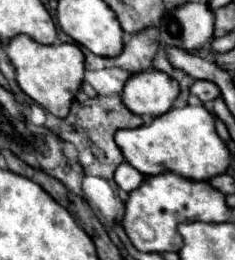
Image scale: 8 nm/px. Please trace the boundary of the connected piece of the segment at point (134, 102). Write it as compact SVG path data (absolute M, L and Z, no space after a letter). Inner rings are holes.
M150 69L130 75L124 83L122 103L134 115L160 117L168 113L180 93L178 83L162 71Z

